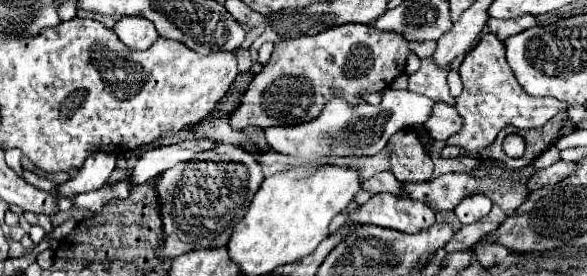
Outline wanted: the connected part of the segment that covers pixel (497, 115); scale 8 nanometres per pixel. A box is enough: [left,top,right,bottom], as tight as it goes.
[447,34,567,154]

